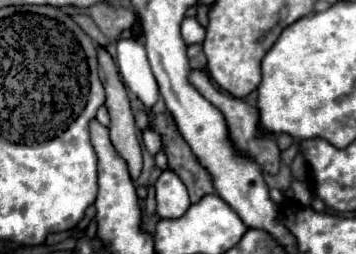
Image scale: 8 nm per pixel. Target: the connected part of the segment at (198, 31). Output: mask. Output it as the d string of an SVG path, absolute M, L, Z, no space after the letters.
M185 18L181 24L181 36L187 46L191 44L203 44L205 38L205 28L197 22L197 18Z

